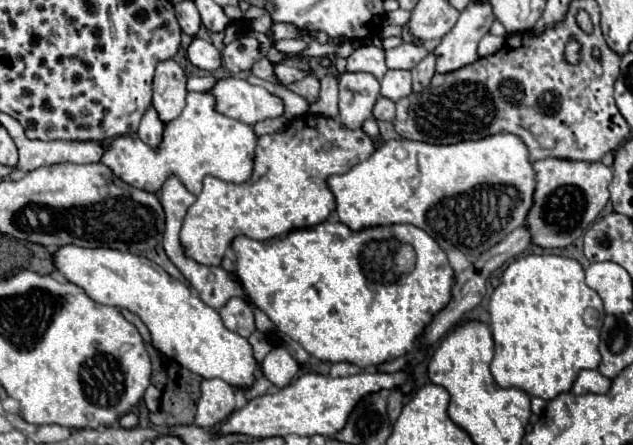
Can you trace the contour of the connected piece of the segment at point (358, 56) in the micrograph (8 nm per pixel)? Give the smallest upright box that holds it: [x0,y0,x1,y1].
[347,44,387,80]

